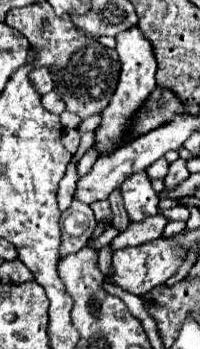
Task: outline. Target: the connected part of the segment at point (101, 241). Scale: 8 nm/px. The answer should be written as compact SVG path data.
M110 226L108 227L110 229L107 229L102 235L100 235L96 239L91 239L88 242L88 246L91 246L92 248L95 248L97 250L100 250L101 248L107 246L110 244L110 242L119 234L118 230L116 230L114 227Z

